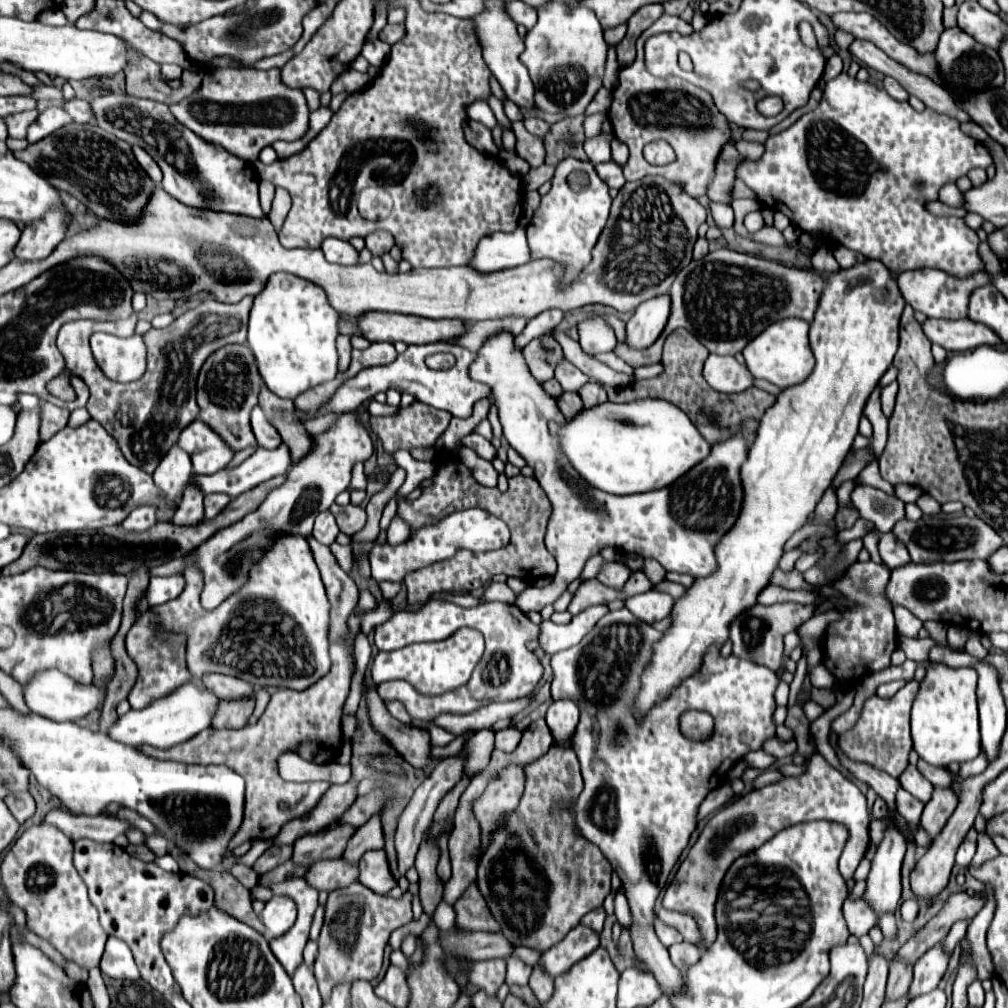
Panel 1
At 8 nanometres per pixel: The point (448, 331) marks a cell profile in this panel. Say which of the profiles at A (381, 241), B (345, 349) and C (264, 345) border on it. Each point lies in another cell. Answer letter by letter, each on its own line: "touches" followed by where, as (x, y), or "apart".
A: apart
B: touches (345, 334)
C: touches (337, 326)

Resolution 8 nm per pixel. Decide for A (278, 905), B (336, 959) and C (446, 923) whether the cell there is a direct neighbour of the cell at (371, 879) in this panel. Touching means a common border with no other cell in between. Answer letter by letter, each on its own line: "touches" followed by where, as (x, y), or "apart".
A: apart
B: touches (370, 888)
C: apart

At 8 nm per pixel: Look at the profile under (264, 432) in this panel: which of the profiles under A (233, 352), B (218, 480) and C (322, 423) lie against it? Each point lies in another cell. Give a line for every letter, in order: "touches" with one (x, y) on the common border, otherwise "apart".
A: touches (250, 425)
B: touches (270, 448)
C: apart

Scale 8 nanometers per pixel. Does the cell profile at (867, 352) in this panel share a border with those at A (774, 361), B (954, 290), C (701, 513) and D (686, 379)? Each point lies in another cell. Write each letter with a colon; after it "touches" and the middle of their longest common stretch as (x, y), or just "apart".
A: touches (812, 364)
B: touches (900, 292)
C: touches (742, 506)
D: touches (767, 407)

